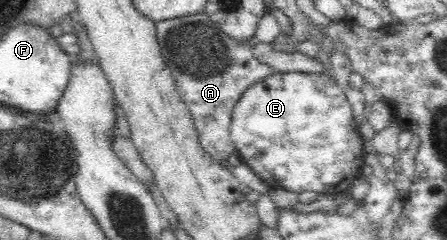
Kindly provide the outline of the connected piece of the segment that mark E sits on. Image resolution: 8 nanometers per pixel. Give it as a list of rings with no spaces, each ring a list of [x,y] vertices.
[[[279,72],[253,89],[247,89],[234,107],[231,137],[243,163],[247,164],[269,189],[287,189],[293,193],[315,191],[323,195],[351,193],[353,181],[362,177],[365,139],[347,97],[331,76]]]

